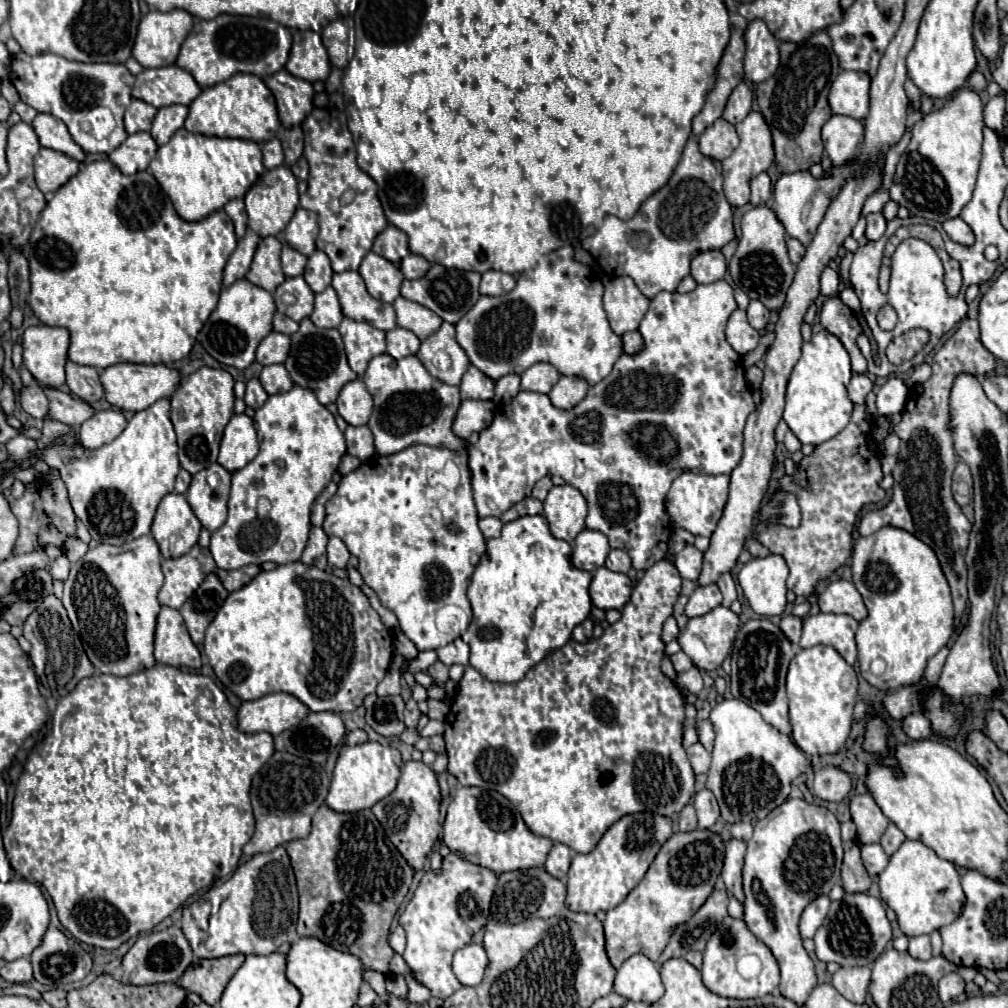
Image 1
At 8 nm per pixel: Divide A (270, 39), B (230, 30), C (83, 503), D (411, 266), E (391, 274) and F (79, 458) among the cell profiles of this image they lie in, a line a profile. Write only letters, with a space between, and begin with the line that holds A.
A B
C F
D
E

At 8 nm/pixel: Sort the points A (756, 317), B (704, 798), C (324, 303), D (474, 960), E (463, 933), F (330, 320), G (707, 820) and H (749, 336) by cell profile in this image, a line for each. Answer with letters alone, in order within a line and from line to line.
A
B G
C F
D
E
H

